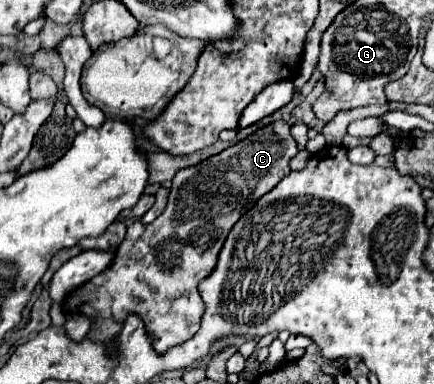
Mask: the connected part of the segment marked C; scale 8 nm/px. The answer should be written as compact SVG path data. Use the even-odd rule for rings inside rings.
M274 121L272 125L258 129L248 139L206 159L204 163L180 169L172 179L166 211L150 225L142 225L140 221L134 221L132 225L128 225L126 239L120 243L112 267L108 267L104 273L96 275L82 287L76 287L74 291L70 291L62 303L64 313L86 315L92 321L88 337L94 343L100 343L104 347L110 347L110 343L116 343L114 335L120 335L122 323L126 321L128 315L136 315L142 319L146 333L152 339L152 347L160 355L172 349L174 345L182 345L188 339L192 339L196 331L200 329L200 319L204 315L204 301L198 293L198 283L214 271L218 263L218 253L230 229L234 227L234 223L244 213L248 213L250 207L262 195L266 195L274 185L278 185L290 173L288 161L296 153L298 153L298 147L290 135L290 127L284 121Z

